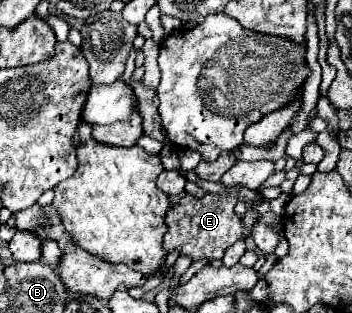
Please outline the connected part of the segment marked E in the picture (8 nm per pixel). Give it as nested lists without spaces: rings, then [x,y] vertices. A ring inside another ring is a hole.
[[[208,193],[202,199],[196,199],[192,195],[184,195],[180,203],[176,203],[168,215],[166,225],[168,233],[164,235],[164,247],[166,251],[180,249],[182,255],[190,255],[194,261],[198,259],[222,259],[226,249],[234,245],[236,241],[244,241],[248,237],[248,229],[244,227],[242,219],[234,213],[234,205],[238,203],[238,197],[232,193]]]

